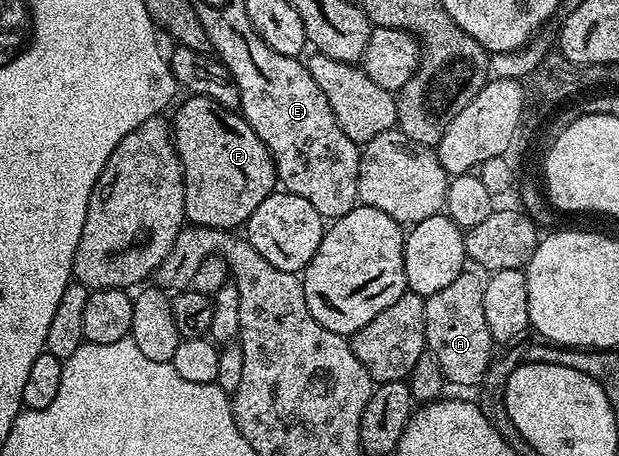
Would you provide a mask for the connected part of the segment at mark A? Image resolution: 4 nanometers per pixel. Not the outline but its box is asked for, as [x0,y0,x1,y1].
[425,272,495,387]

